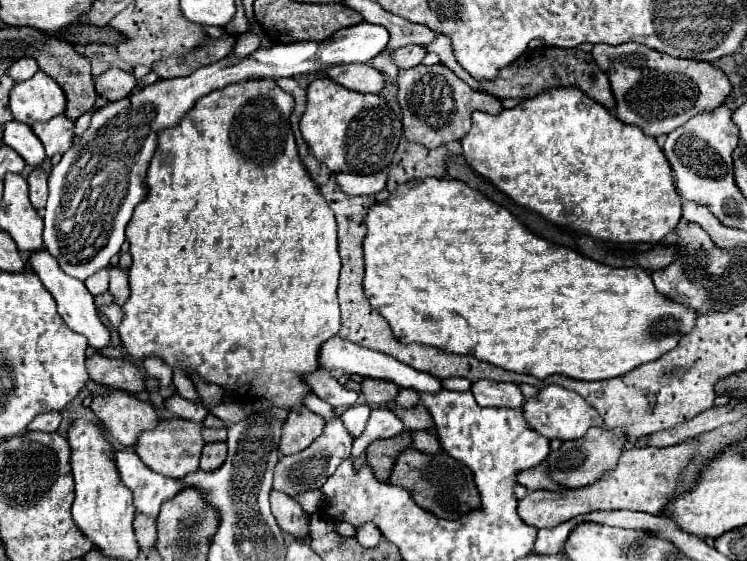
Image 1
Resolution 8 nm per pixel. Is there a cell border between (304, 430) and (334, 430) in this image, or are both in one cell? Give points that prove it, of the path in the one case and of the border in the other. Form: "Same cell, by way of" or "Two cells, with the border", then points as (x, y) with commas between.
Two cells, with the border (280, 455), (294, 455), (308, 448), (324, 431), (327, 421)

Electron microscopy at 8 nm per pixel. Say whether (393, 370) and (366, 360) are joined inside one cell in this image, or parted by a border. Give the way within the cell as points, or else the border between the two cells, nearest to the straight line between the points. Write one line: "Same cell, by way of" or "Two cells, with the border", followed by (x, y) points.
Same cell, by way of (379, 364)

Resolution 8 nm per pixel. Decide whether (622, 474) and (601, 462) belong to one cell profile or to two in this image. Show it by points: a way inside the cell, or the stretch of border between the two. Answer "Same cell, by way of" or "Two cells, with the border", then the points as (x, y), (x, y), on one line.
Two cells, with the border (567, 489), (578, 489), (593, 484), (598, 478), (602, 477), (602, 474), (614, 470), (618, 466), (620, 456), (625, 451)

